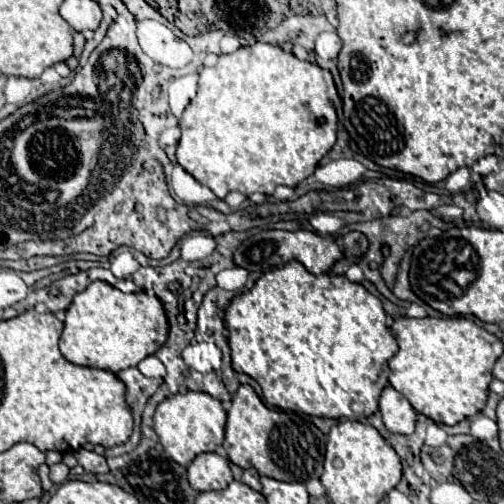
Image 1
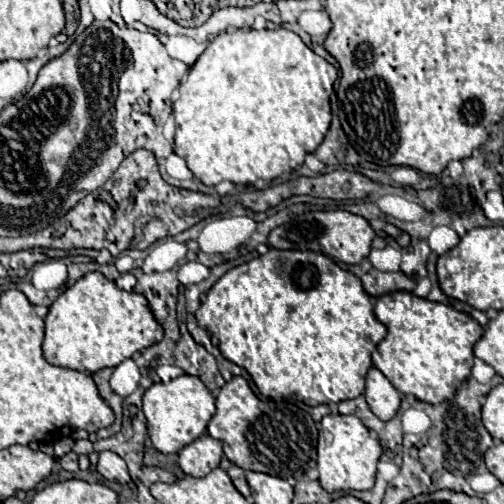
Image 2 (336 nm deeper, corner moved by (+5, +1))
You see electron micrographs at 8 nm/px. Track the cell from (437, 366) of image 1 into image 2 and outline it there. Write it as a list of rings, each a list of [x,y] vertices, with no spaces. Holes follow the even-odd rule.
[[[410,292],[380,296],[374,312],[388,328],[386,338],[372,352],[374,366],[402,394],[412,394],[428,404],[452,400],[460,384],[470,376],[474,364],[474,344],[482,336],[480,324],[472,316],[458,312],[452,306],[430,302]]]

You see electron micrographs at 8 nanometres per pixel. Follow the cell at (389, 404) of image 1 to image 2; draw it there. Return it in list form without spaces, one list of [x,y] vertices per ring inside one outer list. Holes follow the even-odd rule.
[[[370,368],[366,374],[364,398],[370,410],[384,422],[392,420],[400,410],[400,392],[388,382],[388,378],[378,368]]]

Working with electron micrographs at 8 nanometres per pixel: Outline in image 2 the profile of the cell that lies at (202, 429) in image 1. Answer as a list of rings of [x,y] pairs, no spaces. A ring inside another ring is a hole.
[[[180,376],[166,384],[152,384],[144,392],[144,414],[148,420],[148,434],[156,450],[162,454],[180,452],[206,432],[210,418],[214,416],[214,398],[208,388],[196,376]]]

